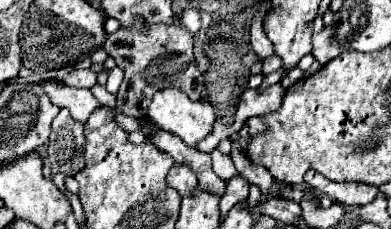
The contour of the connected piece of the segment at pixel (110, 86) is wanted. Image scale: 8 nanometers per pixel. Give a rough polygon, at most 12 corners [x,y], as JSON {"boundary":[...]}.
{"boundary":[[119,67],[108,70],[106,89],[118,93],[124,78],[124,71]]}

